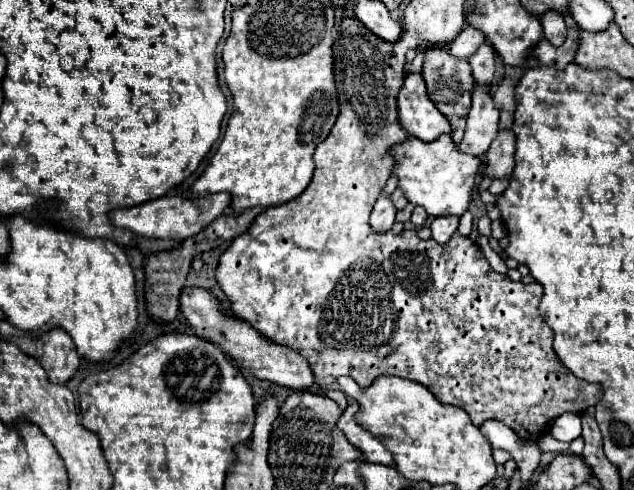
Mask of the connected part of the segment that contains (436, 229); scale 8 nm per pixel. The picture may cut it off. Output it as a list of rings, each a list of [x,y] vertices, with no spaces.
[[[439,216],[431,222],[431,230],[433,230],[433,240],[439,244],[447,244],[451,234],[457,230],[459,224],[459,216]]]

